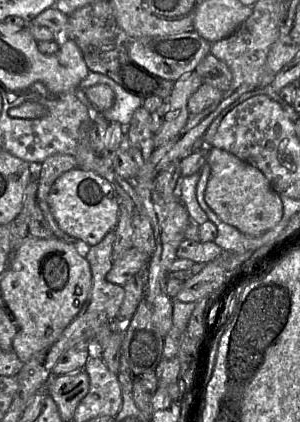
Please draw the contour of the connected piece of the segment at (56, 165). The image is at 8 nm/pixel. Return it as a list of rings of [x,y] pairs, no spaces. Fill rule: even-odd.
[[[54,154],[46,158],[38,167],[36,203],[41,209],[54,236],[57,239],[78,246],[79,241],[68,236],[60,229],[50,212],[47,202],[50,189],[57,178],[71,169],[77,168],[77,166],[77,161],[73,155]]]

